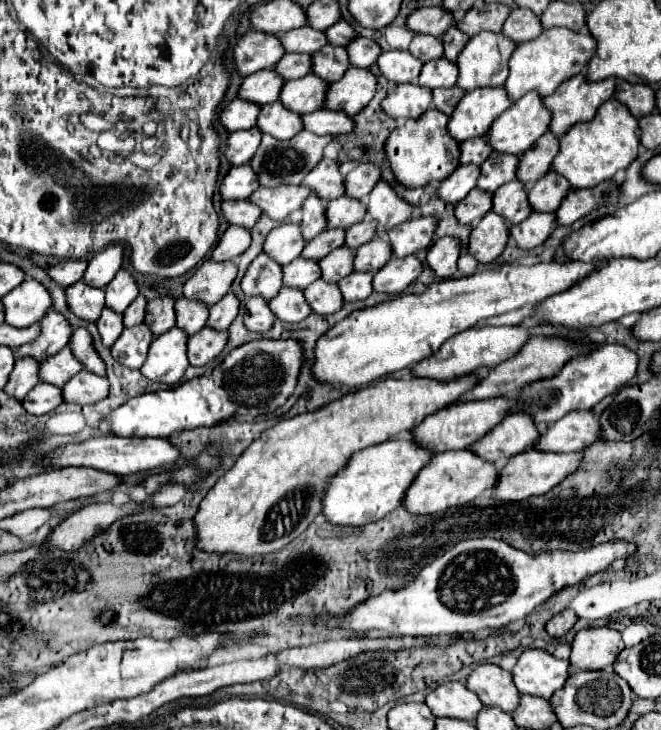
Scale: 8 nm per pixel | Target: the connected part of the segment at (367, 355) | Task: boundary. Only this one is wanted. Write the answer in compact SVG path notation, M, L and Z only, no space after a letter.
M537 262L533 266L503 266L503 268L493 268L493 270L479 270L467 278L437 280L431 286L427 286L427 290L421 294L401 294L387 302L375 304L371 308L351 312L345 320L337 322L329 332L325 332L317 340L315 362L311 368L313 378L331 388L345 386L347 390L357 390L393 372L415 366L417 362L435 354L445 340L449 340L451 336L463 330L473 328L479 320L517 310L525 304L537 304L539 300L545 300L547 296L567 290L571 284L575 284L589 272L593 272L593 266L583 264L583 262Z

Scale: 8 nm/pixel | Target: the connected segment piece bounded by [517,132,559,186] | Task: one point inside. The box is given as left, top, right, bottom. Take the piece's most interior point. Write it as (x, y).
(536, 162)

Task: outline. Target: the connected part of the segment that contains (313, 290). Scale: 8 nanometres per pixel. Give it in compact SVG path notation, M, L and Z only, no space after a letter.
M315 280L315 284L309 284L303 292L307 294L307 302L317 314L333 314L345 304L343 294L335 282Z

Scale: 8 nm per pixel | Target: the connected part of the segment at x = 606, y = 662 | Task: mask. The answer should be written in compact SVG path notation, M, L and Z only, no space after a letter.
M587 628L579 630L573 640L571 666L577 670L601 670L613 666L621 650L625 648L621 632L611 628Z

